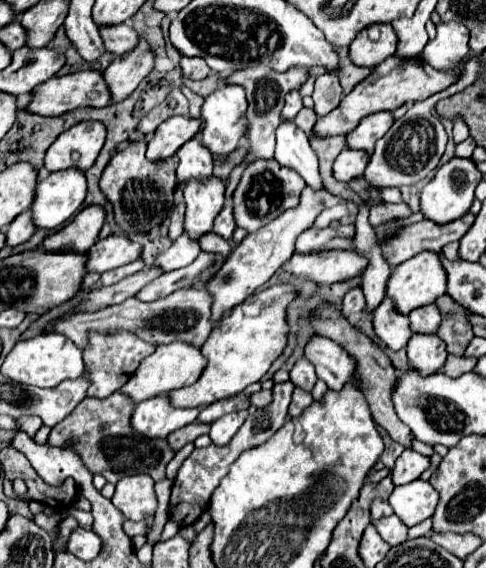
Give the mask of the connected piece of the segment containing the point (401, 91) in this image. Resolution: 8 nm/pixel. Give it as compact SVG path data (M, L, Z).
M391 55L381 65L377 65L369 77L365 77L361 83L357 83L353 87L353 91L343 97L343 101L337 109L333 109L329 115L317 119L315 135L319 135L319 139L333 137L333 135L349 135L349 131L353 131L363 117L377 113L377 111L395 111L403 103L427 99L433 93L449 87L457 79L457 75L459 75L459 67L451 69L451 71L435 71L433 67L427 67L425 63L419 63L419 59L401 61L395 55Z

